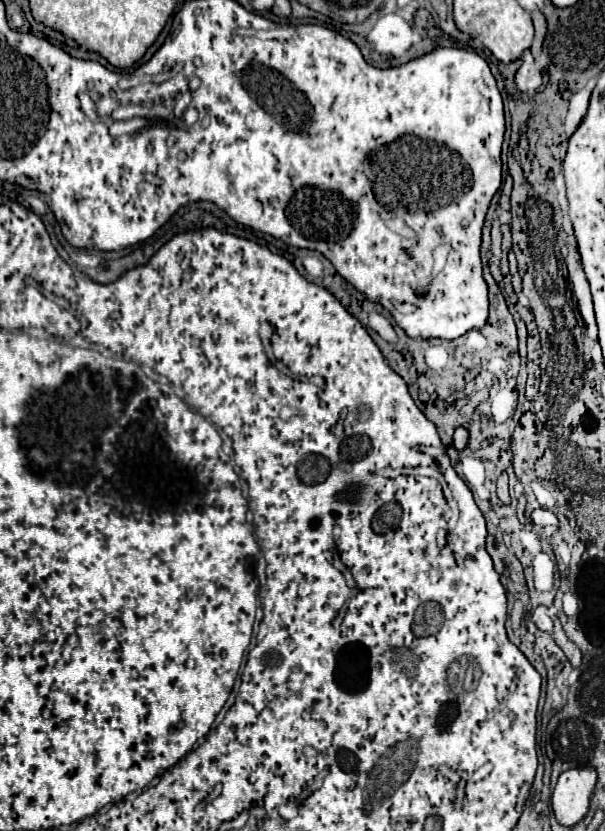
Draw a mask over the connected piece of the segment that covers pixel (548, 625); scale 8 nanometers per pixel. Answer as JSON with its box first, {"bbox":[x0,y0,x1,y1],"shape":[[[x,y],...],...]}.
{"bbox":[533,606,553,632],"shape":[[[537,606],[537,608],[533,610],[533,622],[535,622],[535,626],[537,626],[539,630],[543,630],[543,632],[551,632],[551,630],[553,630],[553,620],[551,620],[551,616],[547,614],[547,608],[545,608],[545,606]]]}

